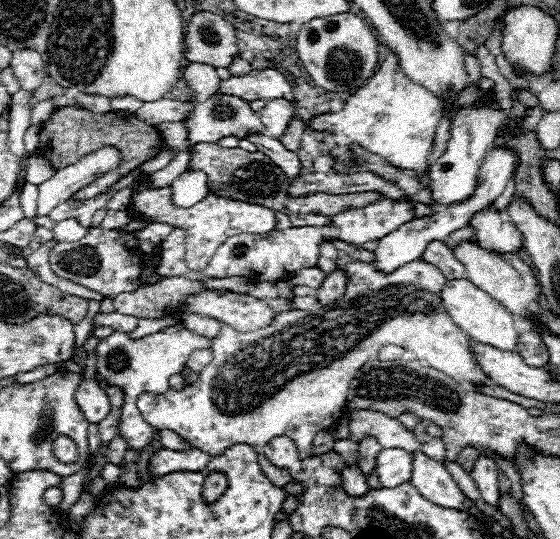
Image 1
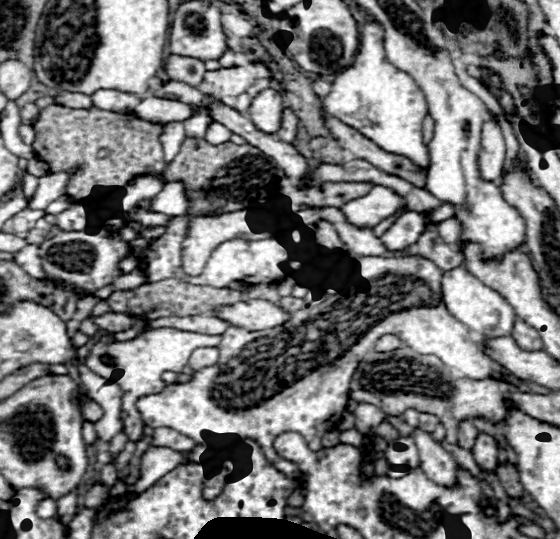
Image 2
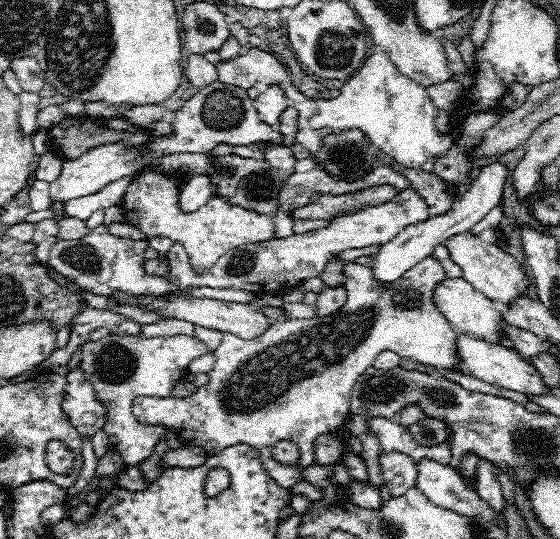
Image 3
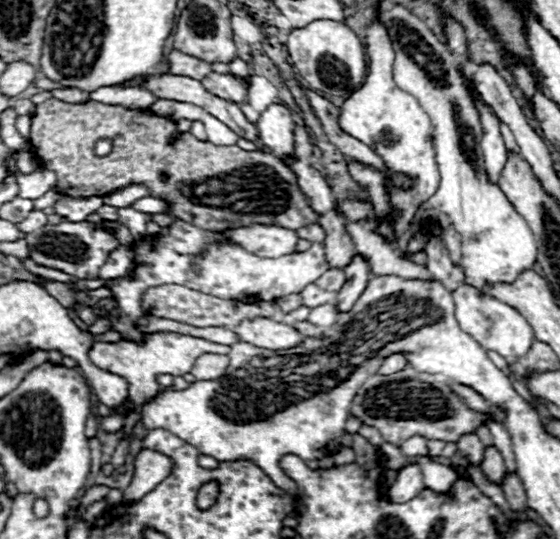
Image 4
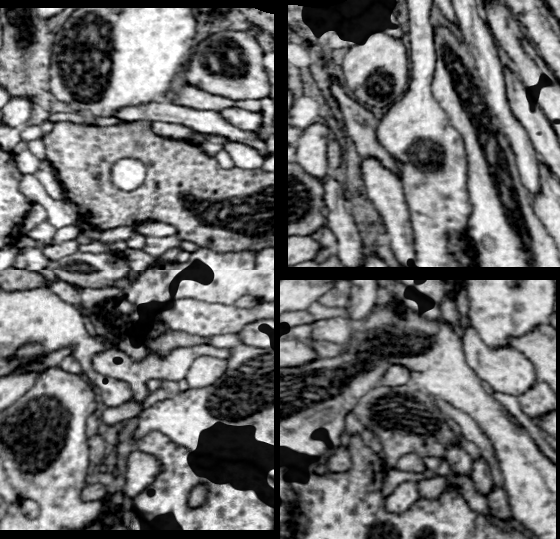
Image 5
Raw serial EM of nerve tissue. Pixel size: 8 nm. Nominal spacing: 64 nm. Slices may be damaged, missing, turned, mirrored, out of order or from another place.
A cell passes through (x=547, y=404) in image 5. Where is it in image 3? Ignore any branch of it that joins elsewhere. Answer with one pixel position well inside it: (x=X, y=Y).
(x=527, y=346)

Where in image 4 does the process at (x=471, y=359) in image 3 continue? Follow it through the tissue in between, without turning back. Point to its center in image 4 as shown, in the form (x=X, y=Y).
(x=559, y=389)

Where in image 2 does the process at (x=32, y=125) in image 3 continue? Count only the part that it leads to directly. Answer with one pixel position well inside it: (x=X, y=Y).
(x=10, y=120)

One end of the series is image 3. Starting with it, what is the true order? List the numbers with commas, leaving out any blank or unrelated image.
3, 1, 2, 4, 5

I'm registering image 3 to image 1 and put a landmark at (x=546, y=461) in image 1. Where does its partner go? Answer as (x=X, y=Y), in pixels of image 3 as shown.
(x=544, y=457)

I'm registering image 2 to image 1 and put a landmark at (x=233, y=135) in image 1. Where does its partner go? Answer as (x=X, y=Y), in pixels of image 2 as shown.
(x=221, y=130)

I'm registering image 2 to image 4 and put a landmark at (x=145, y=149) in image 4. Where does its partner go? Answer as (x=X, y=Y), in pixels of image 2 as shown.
(x=145, y=151)

